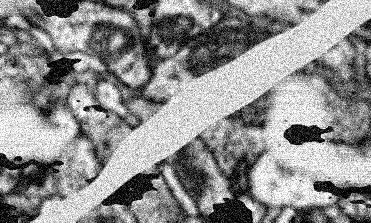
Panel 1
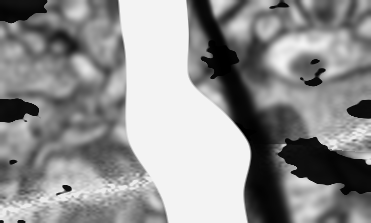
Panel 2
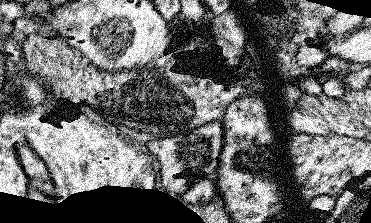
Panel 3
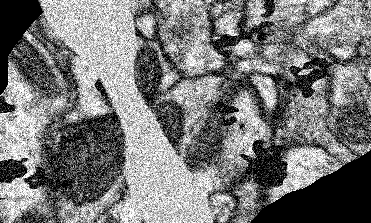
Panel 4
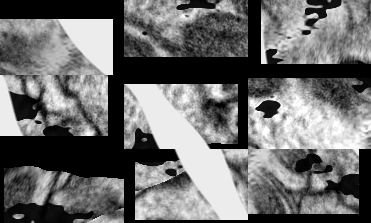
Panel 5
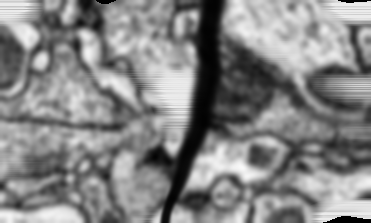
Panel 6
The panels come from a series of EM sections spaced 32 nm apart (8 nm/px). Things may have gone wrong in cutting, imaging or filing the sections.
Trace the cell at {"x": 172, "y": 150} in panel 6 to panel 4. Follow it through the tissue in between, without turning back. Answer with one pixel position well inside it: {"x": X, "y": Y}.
{"x": 266, "y": 85}

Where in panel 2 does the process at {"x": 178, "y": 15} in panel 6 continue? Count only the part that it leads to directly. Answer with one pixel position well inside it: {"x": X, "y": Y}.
{"x": 153, "y": 203}

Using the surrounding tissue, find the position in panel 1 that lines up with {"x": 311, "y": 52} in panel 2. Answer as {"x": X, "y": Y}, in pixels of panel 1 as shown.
{"x": 295, "y": 177}

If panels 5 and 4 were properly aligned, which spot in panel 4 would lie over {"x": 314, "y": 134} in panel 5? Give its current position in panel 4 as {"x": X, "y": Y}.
{"x": 11, "y": 144}

